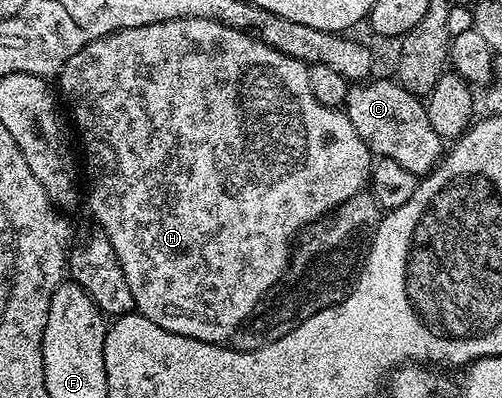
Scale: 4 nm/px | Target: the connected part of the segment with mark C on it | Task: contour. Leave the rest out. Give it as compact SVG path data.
M369 79L352 86L345 100L343 112L349 116L359 139L377 157L395 159L417 178L422 178L440 164L445 145L429 123L426 102L406 91L396 80Z

